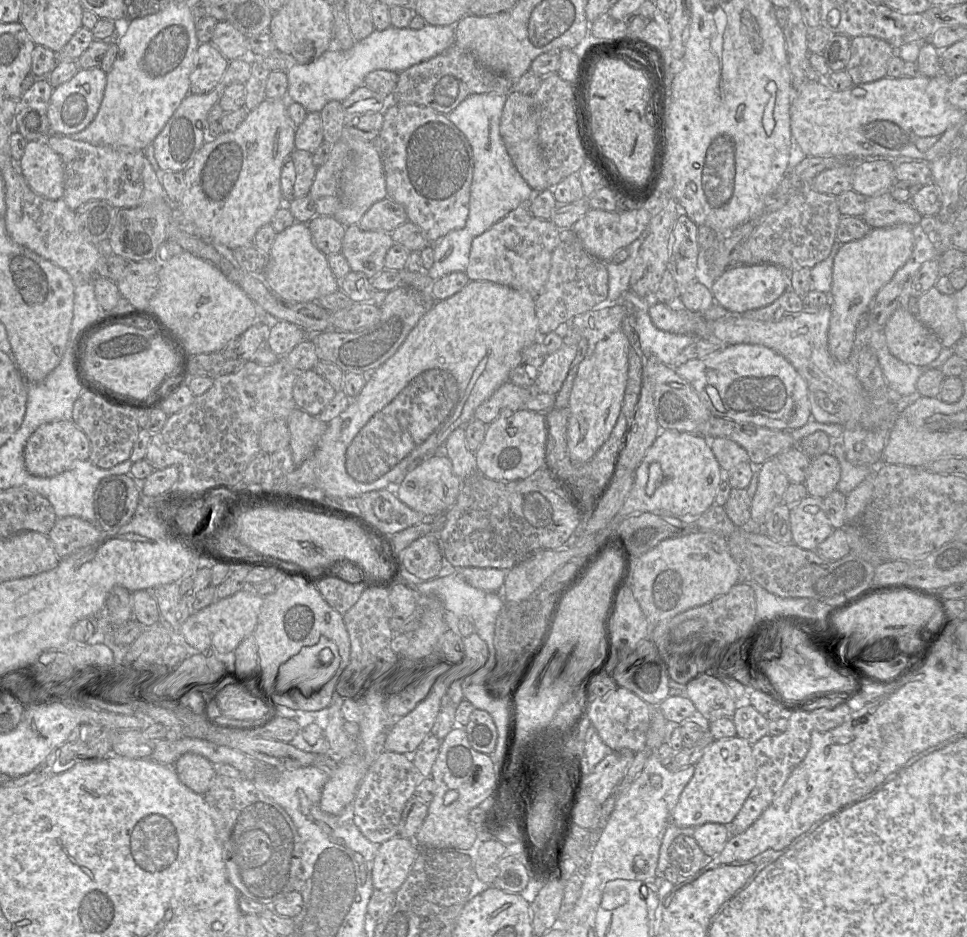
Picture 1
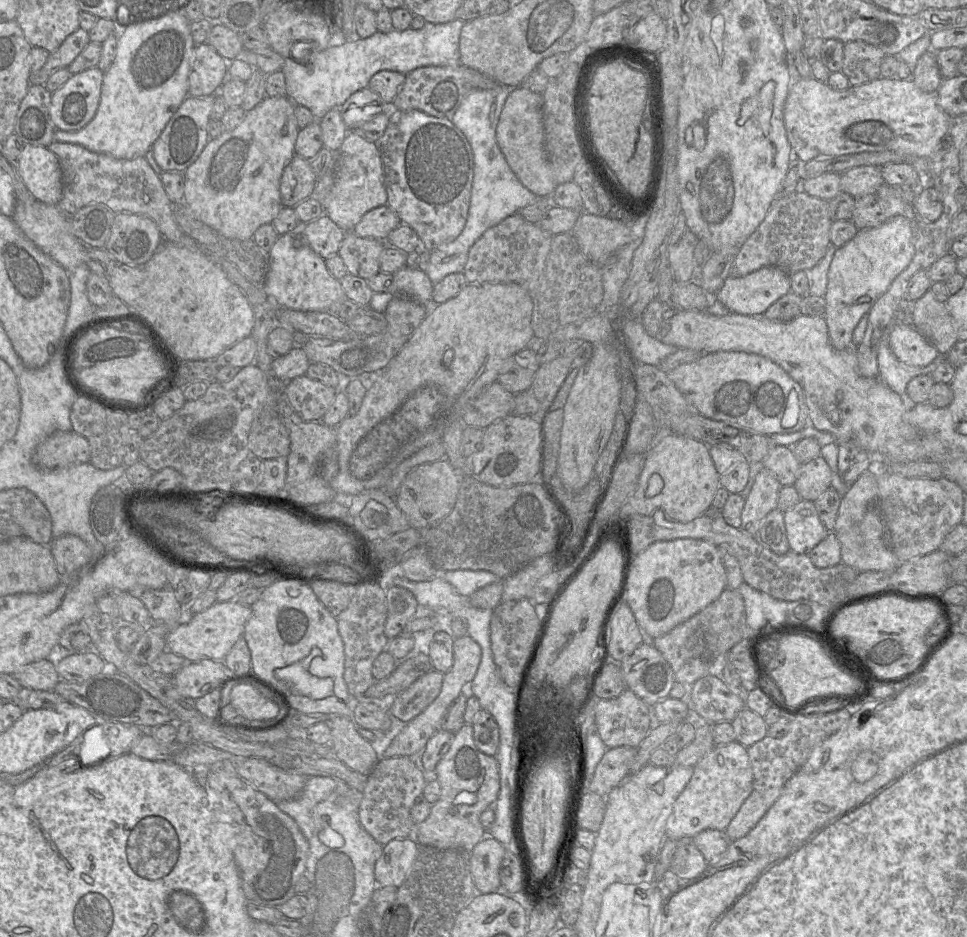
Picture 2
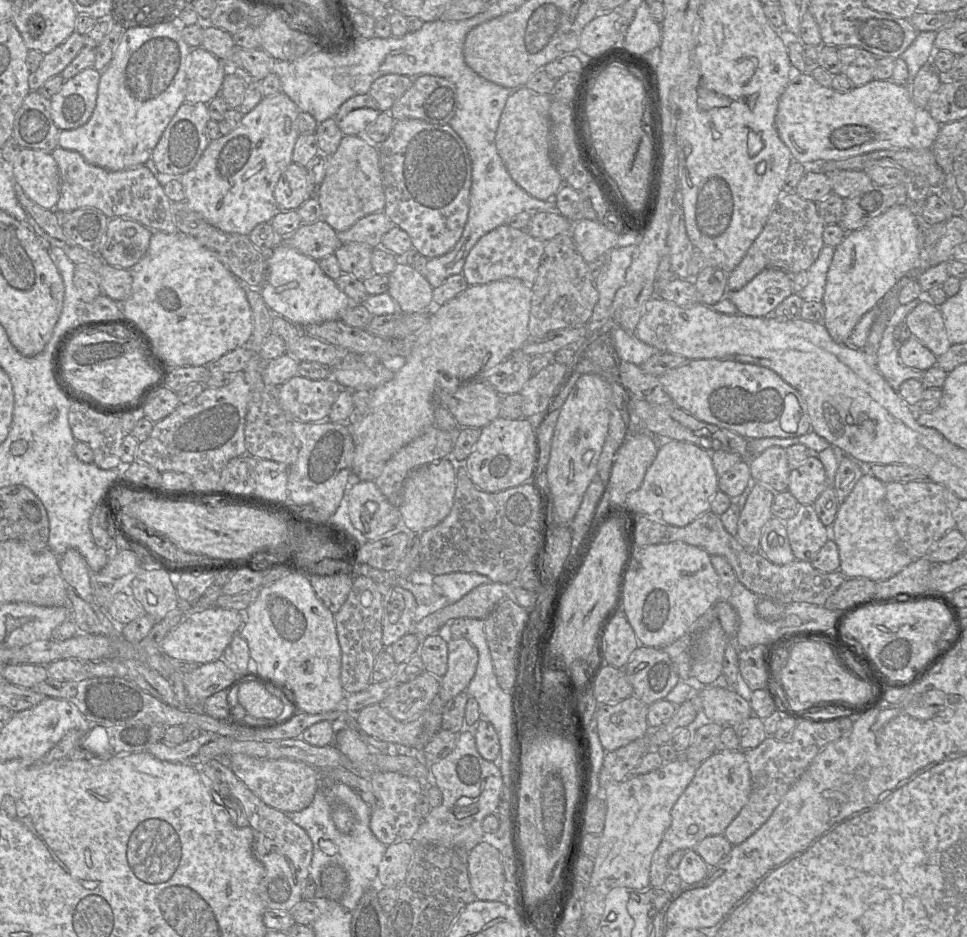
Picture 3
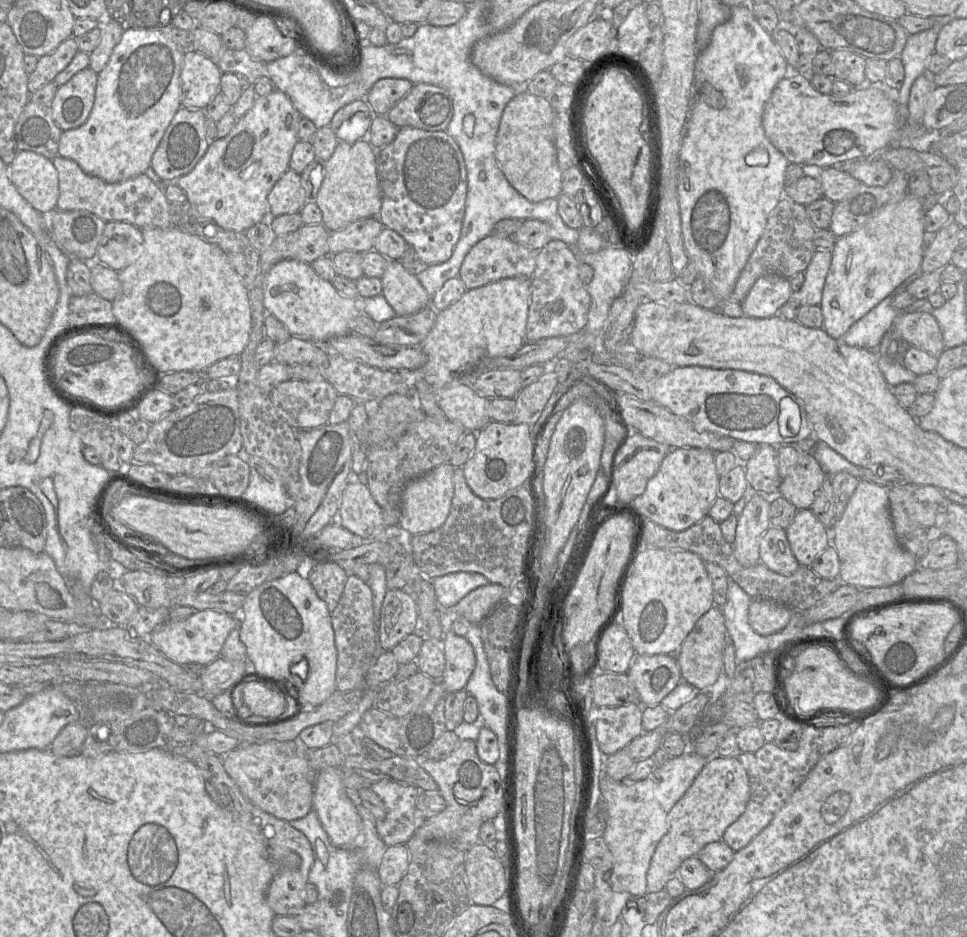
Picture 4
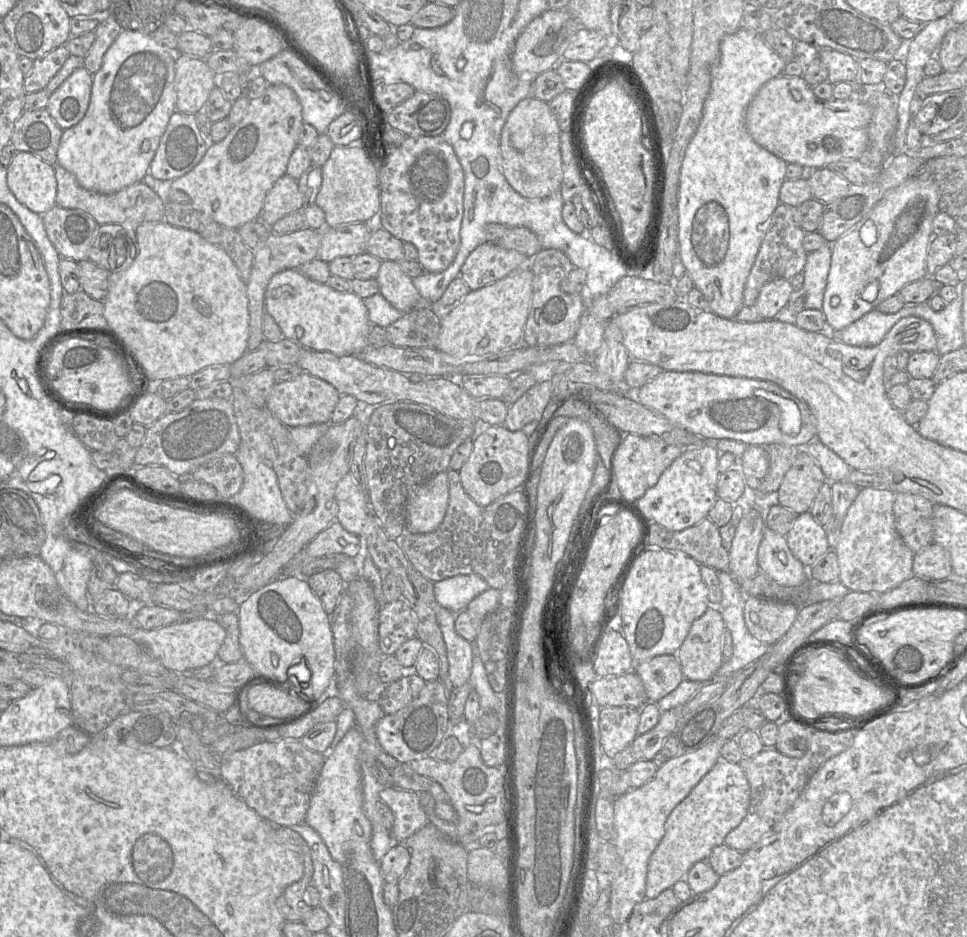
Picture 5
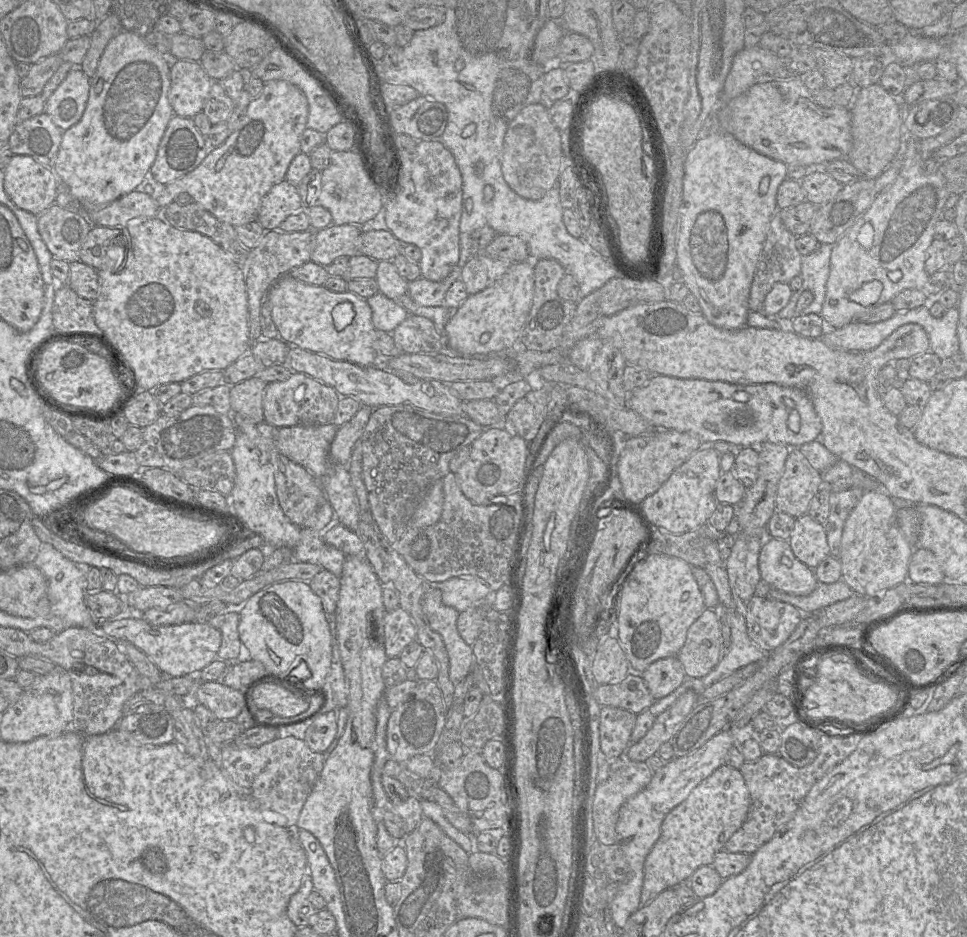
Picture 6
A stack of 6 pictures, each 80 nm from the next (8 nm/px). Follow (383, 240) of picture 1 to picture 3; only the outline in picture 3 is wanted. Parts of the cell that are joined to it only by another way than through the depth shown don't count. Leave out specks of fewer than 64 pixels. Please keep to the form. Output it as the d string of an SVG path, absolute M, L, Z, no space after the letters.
M351 242L339 245L334 255L342 273L351 274L364 281L375 275L371 264L373 249L364 243Z

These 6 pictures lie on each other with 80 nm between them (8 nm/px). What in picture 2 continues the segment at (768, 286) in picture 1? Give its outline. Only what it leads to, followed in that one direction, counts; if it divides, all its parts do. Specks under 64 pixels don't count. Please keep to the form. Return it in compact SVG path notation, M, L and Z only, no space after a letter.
M762 267L742 277L730 275L714 298L727 307L731 313L763 316L773 303L790 291L790 274L777 267Z

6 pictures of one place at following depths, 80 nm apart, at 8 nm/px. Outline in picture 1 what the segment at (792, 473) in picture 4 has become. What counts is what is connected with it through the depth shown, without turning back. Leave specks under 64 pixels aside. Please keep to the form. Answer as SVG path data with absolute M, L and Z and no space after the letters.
M829 453L811 459L803 484L808 495L824 499L837 488L841 467L837 458Z

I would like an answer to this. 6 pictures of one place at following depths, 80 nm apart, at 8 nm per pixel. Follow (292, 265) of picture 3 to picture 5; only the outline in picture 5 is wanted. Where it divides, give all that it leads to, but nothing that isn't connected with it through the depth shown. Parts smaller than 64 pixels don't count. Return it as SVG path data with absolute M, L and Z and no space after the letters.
M299 269L275 274L265 292L265 312L279 325L285 338L303 348L337 356L359 355L368 346L368 310L354 292L338 292L328 284L315 282Z

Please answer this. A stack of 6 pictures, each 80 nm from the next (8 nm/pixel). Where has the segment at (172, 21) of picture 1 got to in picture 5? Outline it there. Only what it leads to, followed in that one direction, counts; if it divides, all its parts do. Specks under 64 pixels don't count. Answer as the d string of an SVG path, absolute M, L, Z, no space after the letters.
M122 30L106 51L101 68L93 75L91 98L83 119L63 130L57 164L71 172L86 190L113 194L143 181L171 115L176 111L175 61L181 53L157 43L150 35Z

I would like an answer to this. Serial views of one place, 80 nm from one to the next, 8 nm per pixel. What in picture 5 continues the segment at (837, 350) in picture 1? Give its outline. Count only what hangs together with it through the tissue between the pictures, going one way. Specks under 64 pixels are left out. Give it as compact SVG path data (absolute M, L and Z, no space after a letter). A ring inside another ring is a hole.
M910 177L900 186L888 191L860 222L832 243L831 265L821 309L830 328L834 331L846 328L887 298L899 293L905 285L928 276L926 258L933 233L932 223L939 212L938 203L941 196L942 193L933 178L923 182ZM833 296L840 299L835 308L830 305Z

